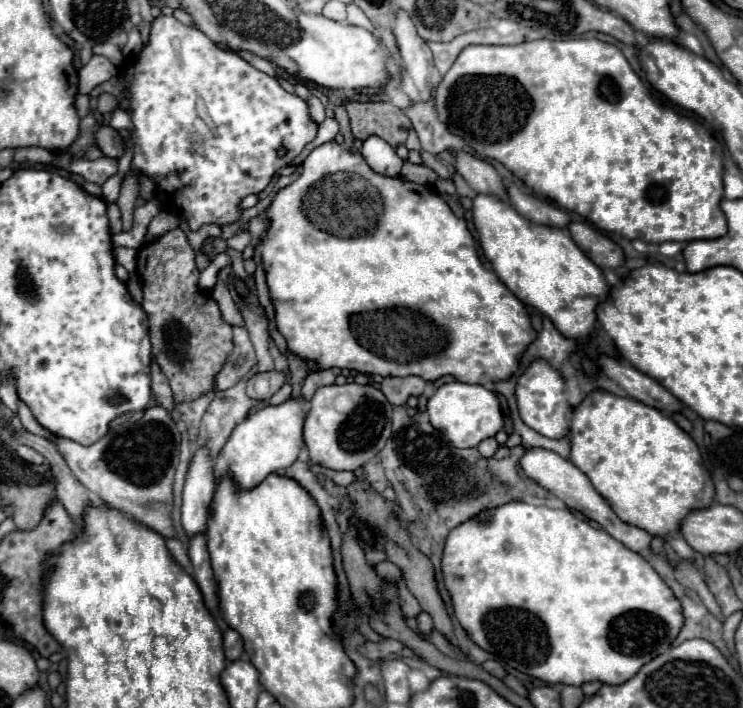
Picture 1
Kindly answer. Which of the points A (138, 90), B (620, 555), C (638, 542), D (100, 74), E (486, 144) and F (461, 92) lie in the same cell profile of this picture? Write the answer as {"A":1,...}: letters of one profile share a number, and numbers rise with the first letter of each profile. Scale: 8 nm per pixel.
{"A":1,"B":2,"C":3,"D":4,"E":5,"F":5}

